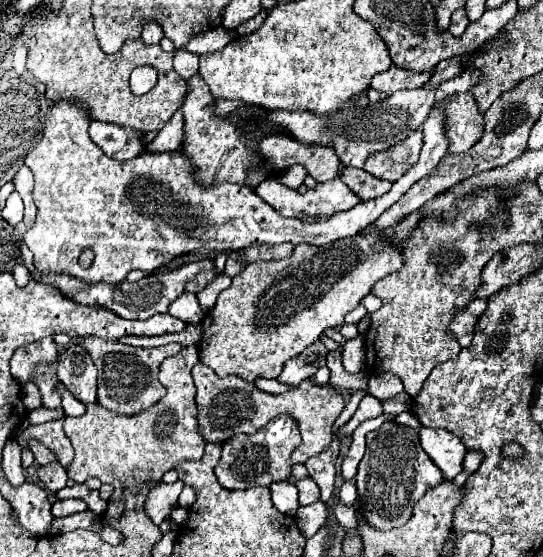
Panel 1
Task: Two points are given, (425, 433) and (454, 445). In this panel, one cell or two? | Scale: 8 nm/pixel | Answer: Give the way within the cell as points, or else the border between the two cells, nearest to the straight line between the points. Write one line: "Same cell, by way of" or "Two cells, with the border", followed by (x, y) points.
Same cell, by way of (436, 441)

